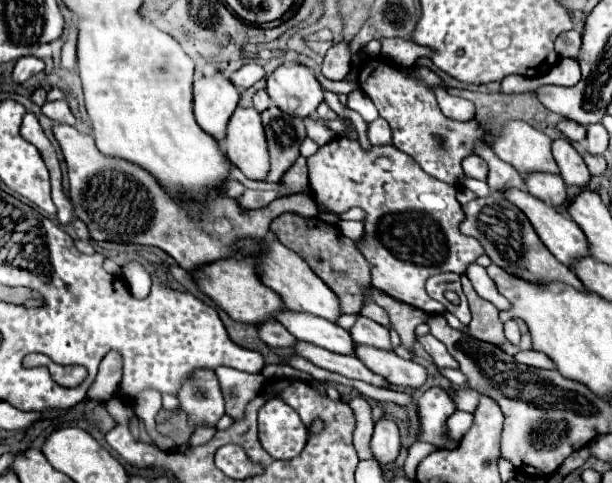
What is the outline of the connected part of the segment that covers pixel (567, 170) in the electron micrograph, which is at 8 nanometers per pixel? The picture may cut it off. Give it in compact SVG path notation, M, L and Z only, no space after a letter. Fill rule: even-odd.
M560 138L560 140L554 140L552 142L552 154L554 154L554 160L560 168L560 176L564 178L564 182L568 186L578 186L578 188L586 188L588 182L590 182L590 172L582 160L582 156L574 150L574 146Z

